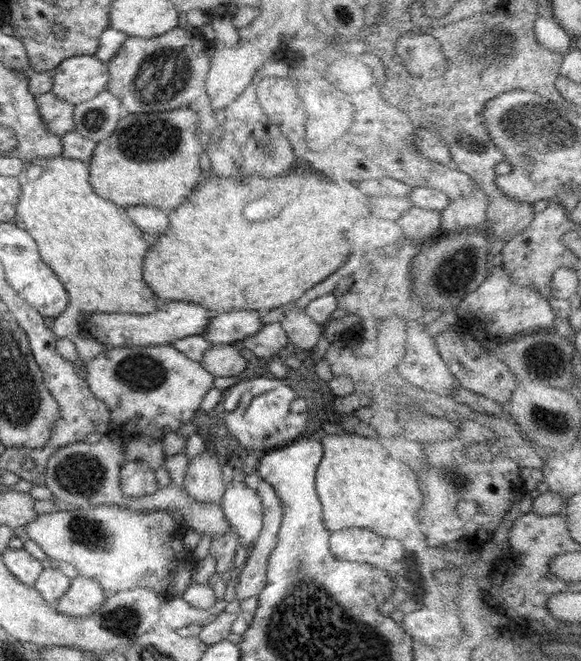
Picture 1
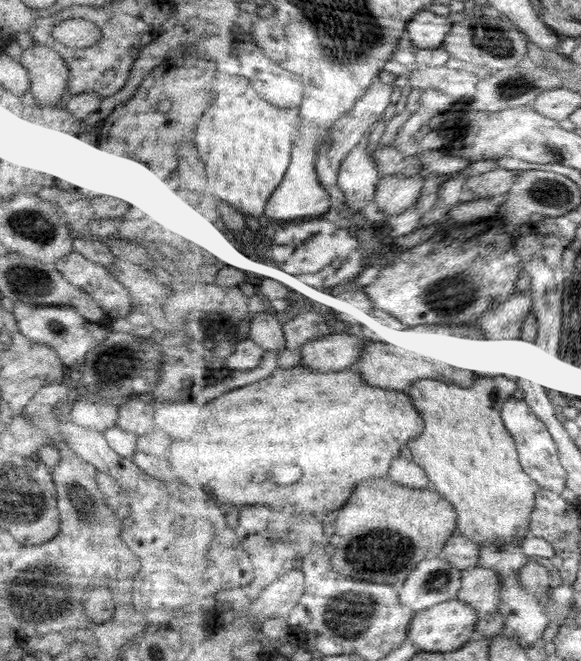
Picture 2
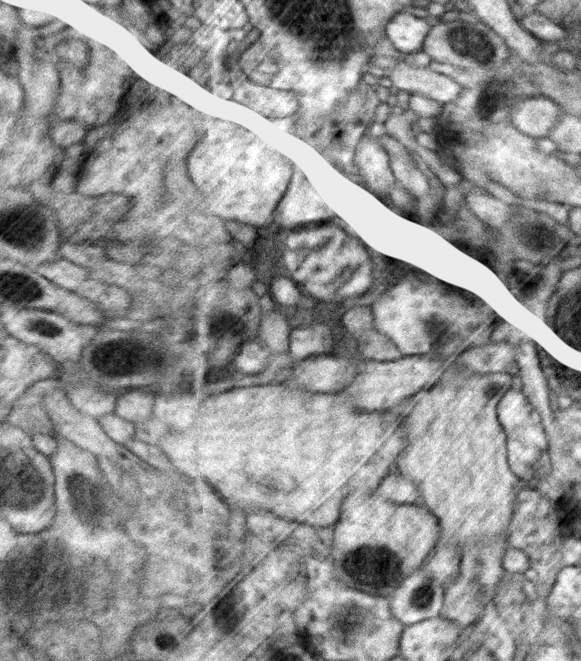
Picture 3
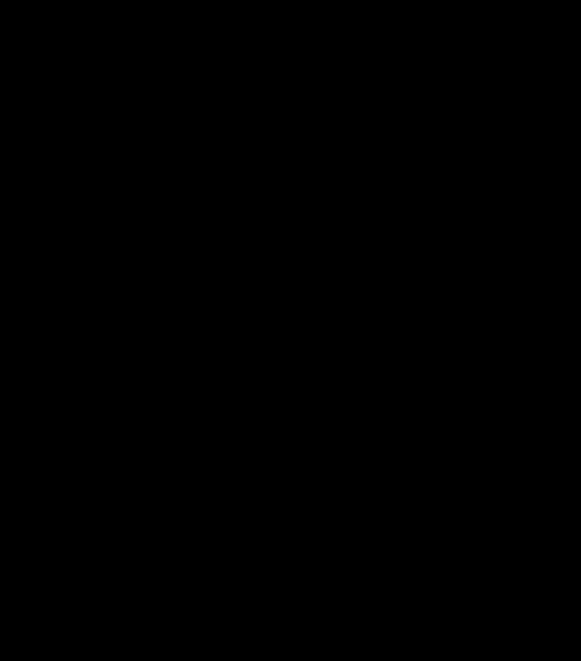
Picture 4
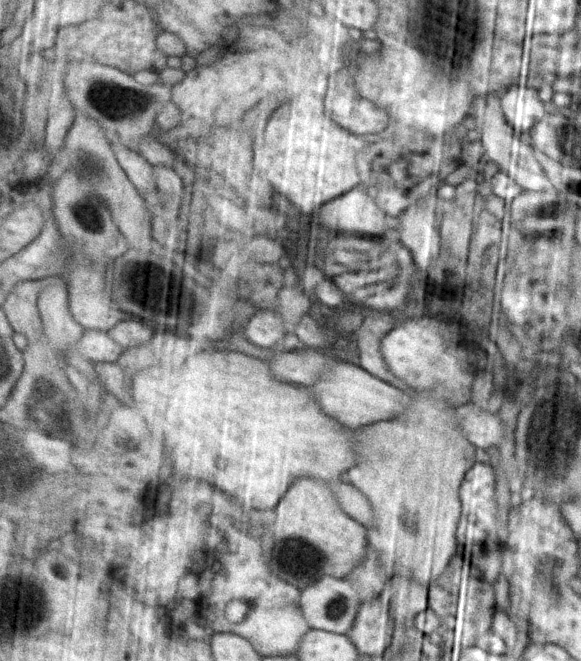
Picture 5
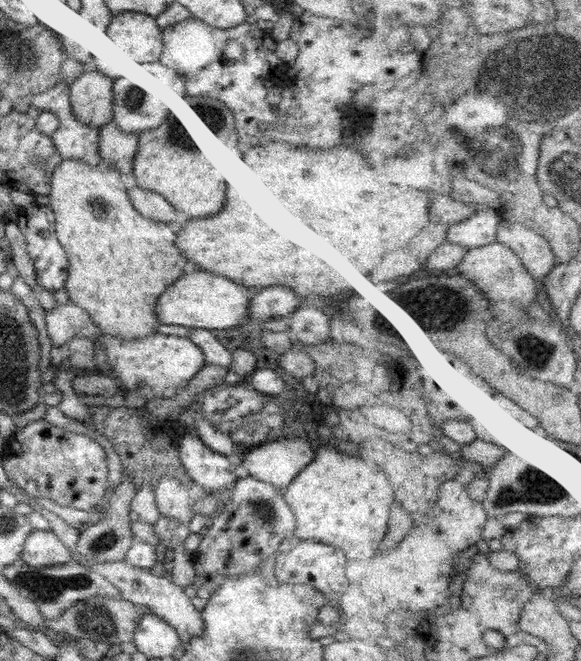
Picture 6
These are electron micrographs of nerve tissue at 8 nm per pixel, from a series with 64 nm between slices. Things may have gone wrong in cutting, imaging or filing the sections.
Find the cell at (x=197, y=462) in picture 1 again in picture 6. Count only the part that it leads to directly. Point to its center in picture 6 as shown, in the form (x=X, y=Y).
(x=172, y=500)

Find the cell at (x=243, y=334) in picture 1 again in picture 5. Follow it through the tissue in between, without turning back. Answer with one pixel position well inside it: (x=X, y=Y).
(x=304, y=368)

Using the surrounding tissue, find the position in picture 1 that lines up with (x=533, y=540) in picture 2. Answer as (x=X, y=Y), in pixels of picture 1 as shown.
(x=14, y=171)

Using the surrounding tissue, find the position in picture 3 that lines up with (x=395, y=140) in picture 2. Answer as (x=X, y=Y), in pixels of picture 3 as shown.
(x=395, y=133)

